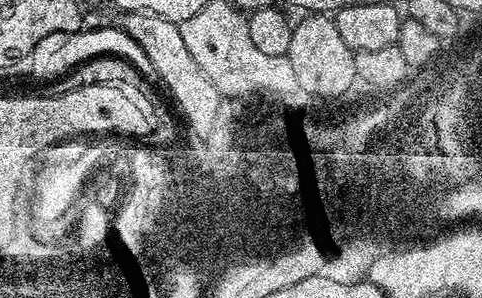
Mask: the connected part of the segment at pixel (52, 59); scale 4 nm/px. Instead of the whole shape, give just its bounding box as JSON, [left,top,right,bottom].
[28,26,160,86]

